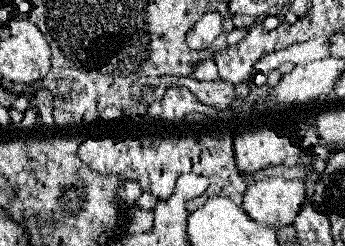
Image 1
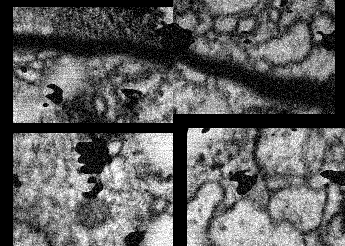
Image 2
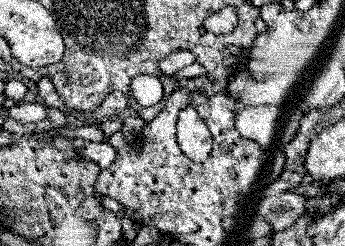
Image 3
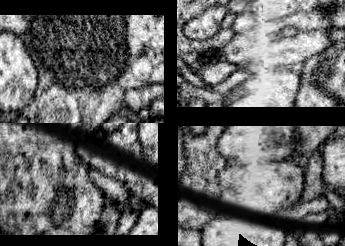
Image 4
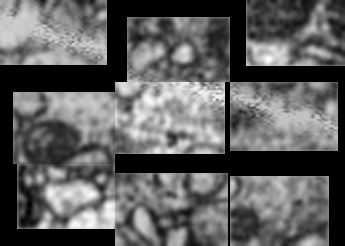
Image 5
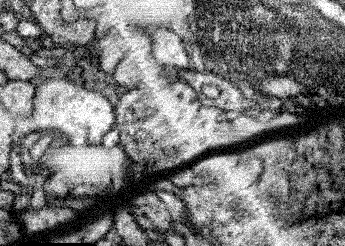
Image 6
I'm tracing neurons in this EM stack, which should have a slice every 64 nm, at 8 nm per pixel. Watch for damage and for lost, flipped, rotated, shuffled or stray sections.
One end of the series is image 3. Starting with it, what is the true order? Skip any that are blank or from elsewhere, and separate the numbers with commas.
3, 4, 1, 2, 5, 6

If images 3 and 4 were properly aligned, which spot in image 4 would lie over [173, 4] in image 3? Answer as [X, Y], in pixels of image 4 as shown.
[150, 39]

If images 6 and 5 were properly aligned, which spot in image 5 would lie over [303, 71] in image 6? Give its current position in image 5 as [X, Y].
[318, 33]

